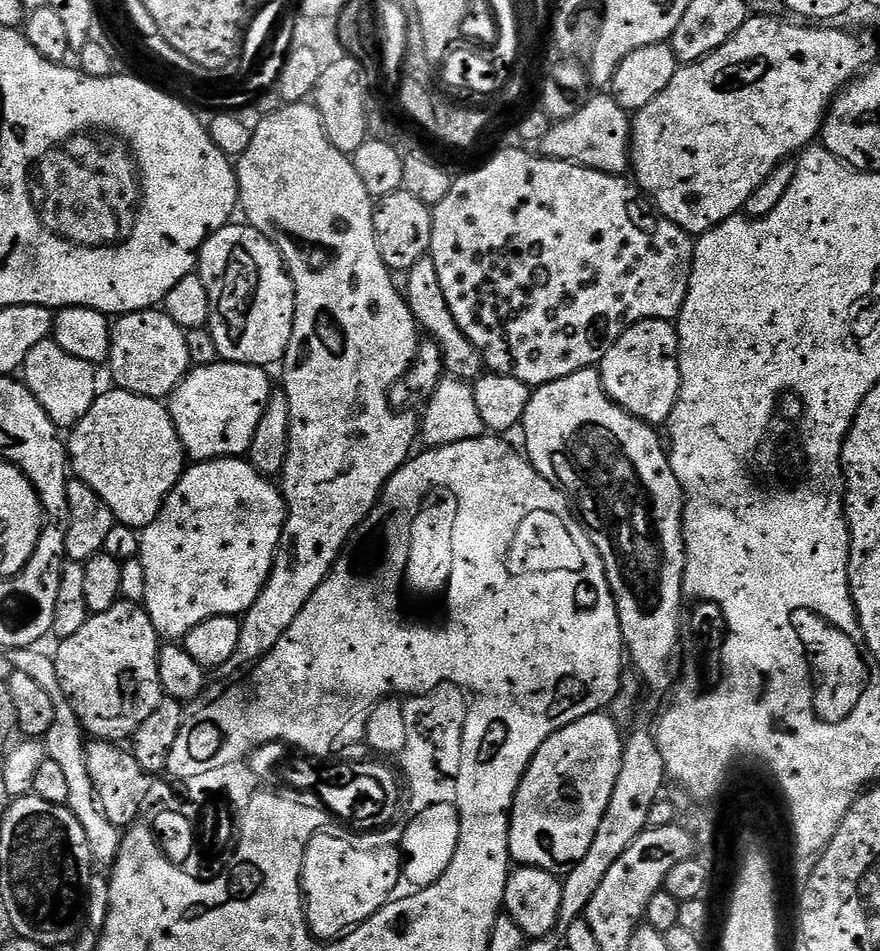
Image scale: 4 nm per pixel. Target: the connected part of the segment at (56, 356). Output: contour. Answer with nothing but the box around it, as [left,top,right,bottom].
[22,338,98,430]

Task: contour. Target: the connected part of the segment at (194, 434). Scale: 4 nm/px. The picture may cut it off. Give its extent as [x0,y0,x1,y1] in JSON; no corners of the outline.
[166,362,274,461]

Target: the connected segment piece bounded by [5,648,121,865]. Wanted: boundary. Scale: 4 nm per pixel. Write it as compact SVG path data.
M16 648L9 649L6 653L6 660L11 665L10 668L22 674L29 675L37 682L38 686L46 692L53 700L54 717L53 725L44 737L45 753L47 757L60 765L68 785L68 798L66 806L81 822L86 838L90 845L93 859L100 865L110 864L119 857L121 850L121 831L108 822L99 810L96 792L93 790L93 782L90 780L89 771L85 762L86 734L80 725L80 719L74 714L72 703L68 700L62 684L58 679L55 659L40 652L38 648Z

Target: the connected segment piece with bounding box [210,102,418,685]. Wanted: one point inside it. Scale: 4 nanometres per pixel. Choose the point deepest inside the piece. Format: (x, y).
(354, 337)

